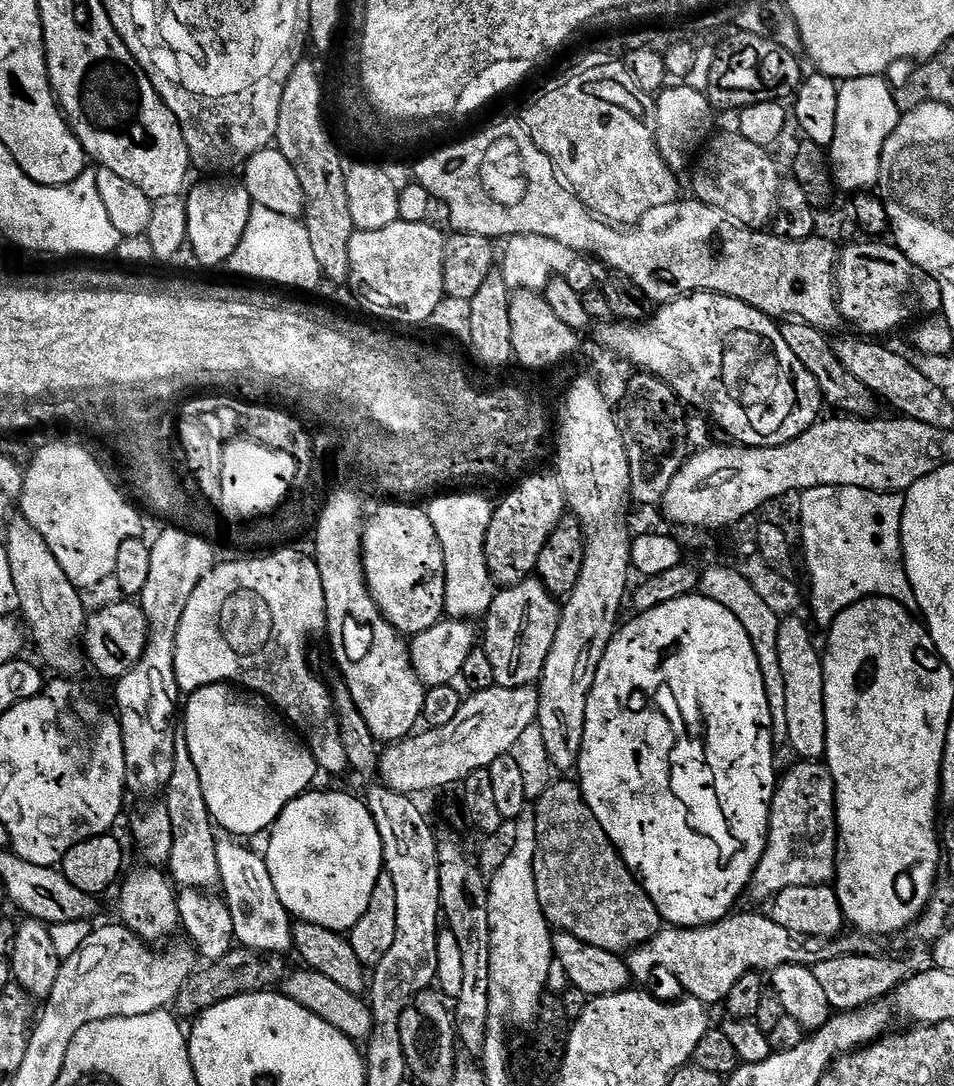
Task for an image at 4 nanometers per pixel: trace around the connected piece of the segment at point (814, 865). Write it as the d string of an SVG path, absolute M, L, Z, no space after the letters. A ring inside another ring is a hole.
M796 762L788 773L779 777L776 793L768 810L774 818L774 844L794 848L794 886L810 884L831 885L836 875L836 784L832 772L824 762Z

